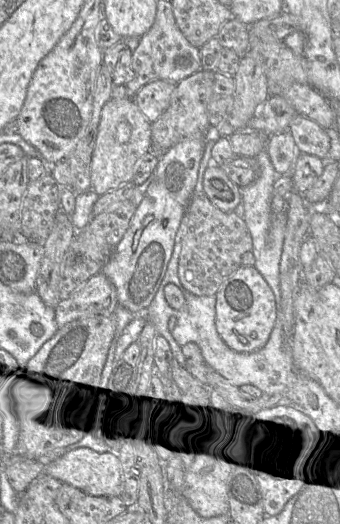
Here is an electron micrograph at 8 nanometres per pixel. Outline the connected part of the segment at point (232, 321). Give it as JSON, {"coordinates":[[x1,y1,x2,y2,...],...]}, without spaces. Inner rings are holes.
{"coordinates":[[242,265,221,284,214,297,215,325,225,345,239,353,251,353,264,347,277,311,274,295,259,272,254,267]]}

